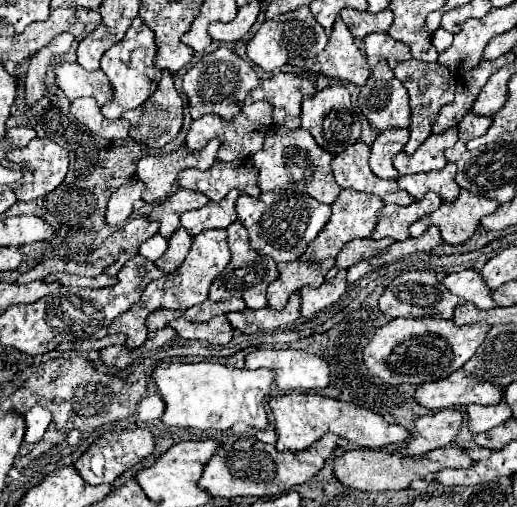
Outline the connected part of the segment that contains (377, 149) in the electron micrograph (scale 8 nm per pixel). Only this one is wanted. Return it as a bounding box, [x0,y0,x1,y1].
[369,129,409,179]

